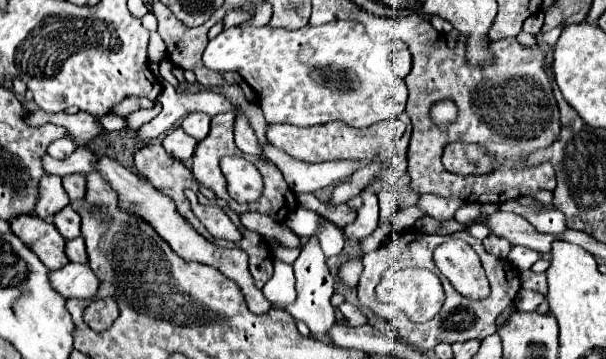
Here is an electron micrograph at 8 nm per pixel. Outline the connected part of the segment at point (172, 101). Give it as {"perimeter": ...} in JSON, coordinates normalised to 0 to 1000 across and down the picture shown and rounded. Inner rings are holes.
{"perimeter":[[[269,231],[269,253],[262,265],[269,309],[243,348],[229,359],[229,387],[262,382],[266,370],[279,365],[289,337],[302,331],[312,315],[342,315],[355,326],[361,315],[388,309],[388,298],[355,253],[325,253],[325,259],[295,259],[279,231]]]}

